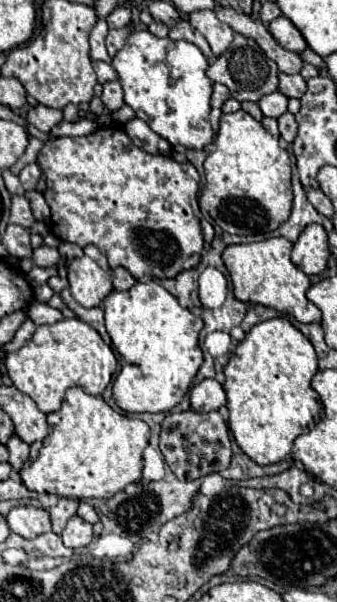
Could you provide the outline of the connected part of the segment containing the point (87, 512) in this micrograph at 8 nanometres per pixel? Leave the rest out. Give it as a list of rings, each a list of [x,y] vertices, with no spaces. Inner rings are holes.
[[[84,501],[80,502],[76,514],[91,524],[95,524],[99,521],[99,517],[95,509]]]

